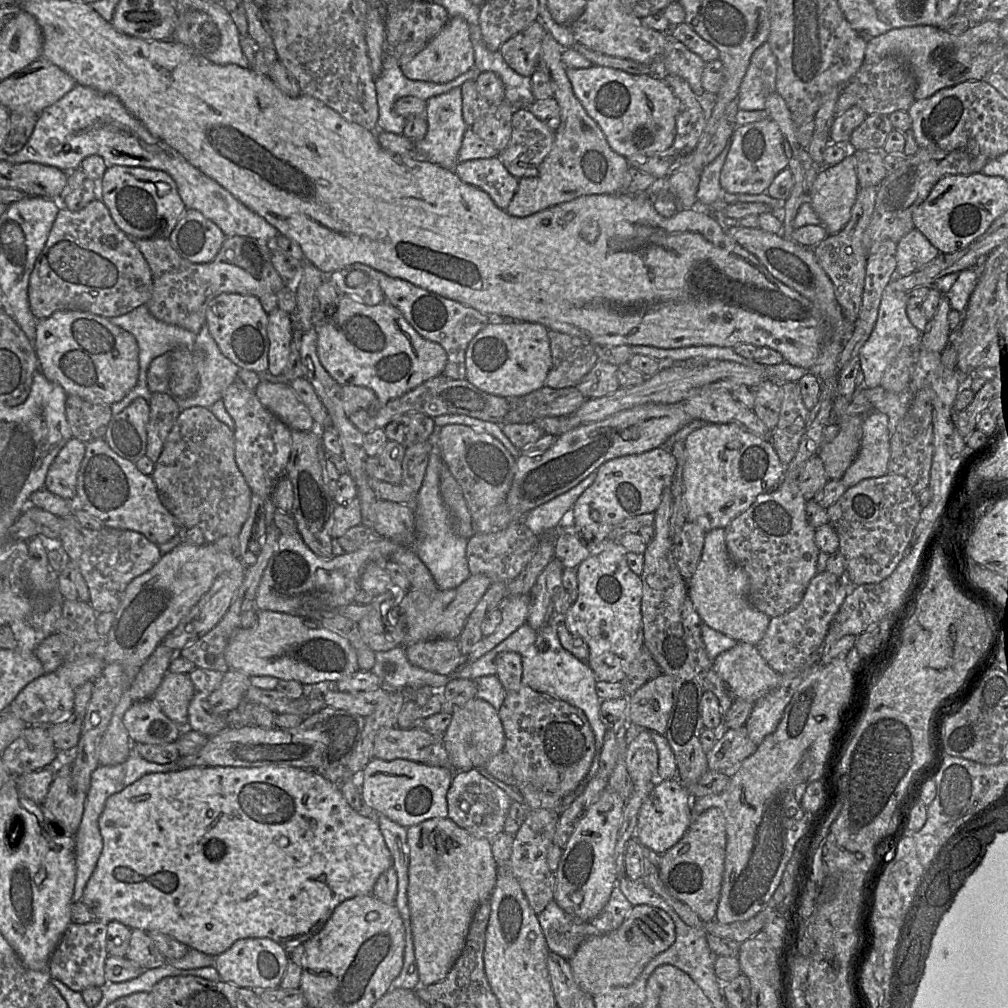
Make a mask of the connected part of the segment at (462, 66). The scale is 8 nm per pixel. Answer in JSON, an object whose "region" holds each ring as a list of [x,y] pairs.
{"region":[[[463,17],[450,18],[442,30],[413,58],[401,64],[403,74],[411,80],[447,83],[475,67],[469,25]]]}

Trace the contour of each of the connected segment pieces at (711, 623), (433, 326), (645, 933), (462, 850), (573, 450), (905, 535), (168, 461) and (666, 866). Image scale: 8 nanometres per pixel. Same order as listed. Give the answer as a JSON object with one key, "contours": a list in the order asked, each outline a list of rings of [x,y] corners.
{"contours":[[[[725,528],[707,532],[701,559],[688,581],[688,597],[703,623],[738,642],[756,646],[768,629],[771,618],[751,603],[748,574],[729,554]]],[[[364,264],[347,266],[327,275],[326,278],[341,295],[352,296],[367,306],[382,303],[394,306],[423,338],[440,344],[446,351],[448,361],[443,375],[455,380],[466,379],[466,350],[477,333],[491,322],[489,316],[408,281],[390,277]]],[[[645,904],[635,905],[618,929],[587,937],[569,959],[569,964],[579,987],[595,996],[606,988],[633,983],[648,962],[674,941],[675,924],[665,911]]],[[[432,818],[407,828],[409,868],[407,901],[419,986],[429,986],[443,980],[460,956],[477,908],[489,899],[496,884],[497,864],[491,851],[491,841],[478,838],[459,827],[450,818]]],[[[682,403],[675,404],[644,404],[639,405],[597,422],[581,424],[578,427],[557,436],[554,444],[541,454],[520,454],[516,458],[516,472],[506,502],[510,509],[525,516],[529,511],[551,499],[569,491],[605,462],[625,455],[641,454],[659,448],[690,423],[693,418],[686,413]]],[[[887,473],[868,478],[845,493],[827,509],[829,523],[839,537],[839,550],[846,561],[852,586],[879,583],[900,562],[918,524],[922,507],[907,478]]],[[[193,406],[180,412],[155,462],[152,478],[163,504],[183,529],[200,528],[206,543],[226,535],[239,535],[248,518],[253,493],[235,460],[234,431],[218,420],[209,408]]],[[[718,808],[694,818],[684,837],[661,855],[660,878],[666,889],[687,904],[703,922],[715,920],[721,894],[726,857],[726,819]]]]}

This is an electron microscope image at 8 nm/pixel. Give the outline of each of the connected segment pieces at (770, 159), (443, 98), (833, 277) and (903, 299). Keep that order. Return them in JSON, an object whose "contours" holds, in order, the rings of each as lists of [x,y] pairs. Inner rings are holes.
{"contours":[[[[771,118],[738,125],[720,174],[720,184],[725,192],[733,194],[762,194],[767,192],[774,178],[788,168],[783,137],[778,124]]],[[[455,87],[446,93],[427,99],[425,118],[428,124],[427,133],[423,139],[414,142],[419,157],[443,168],[453,170],[459,162],[458,154],[462,145],[464,133],[468,128],[462,116],[461,87]],[[439,108],[446,108],[451,111],[447,121],[442,122],[439,120]]],[[[861,187],[846,225],[840,231],[833,235],[828,235],[823,241],[813,247],[819,264],[833,283],[835,296],[842,309],[843,316],[848,322],[854,324],[862,305],[868,260],[868,250],[863,244],[863,236],[875,208],[877,191],[878,187]]],[[[894,279],[886,286],[879,306],[875,326],[859,351],[861,369],[864,374],[864,386],[868,389],[880,386],[881,379],[897,354],[904,347],[919,347],[922,332],[909,320],[907,312],[907,292],[894,288]]]]}

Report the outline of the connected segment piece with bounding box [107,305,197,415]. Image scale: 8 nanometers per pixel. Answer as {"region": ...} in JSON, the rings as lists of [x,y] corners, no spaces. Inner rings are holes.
{"region":[[[146,305],[135,308],[134,310],[113,318],[107,318],[112,324],[130,332],[136,339],[139,347],[139,378],[136,386],[119,402],[111,405],[112,414],[116,415],[124,410],[134,399],[143,397],[147,401],[152,392],[147,385],[147,373],[151,362],[158,356],[171,353],[177,348],[191,348],[193,347],[196,335],[184,328],[176,325],[165,323],[156,319],[149,311]]]}

